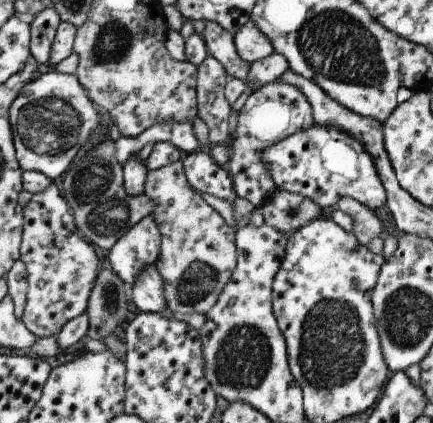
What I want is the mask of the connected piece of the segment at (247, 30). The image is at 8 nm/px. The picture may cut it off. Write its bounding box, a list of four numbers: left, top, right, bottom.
[232,21,274,64]

